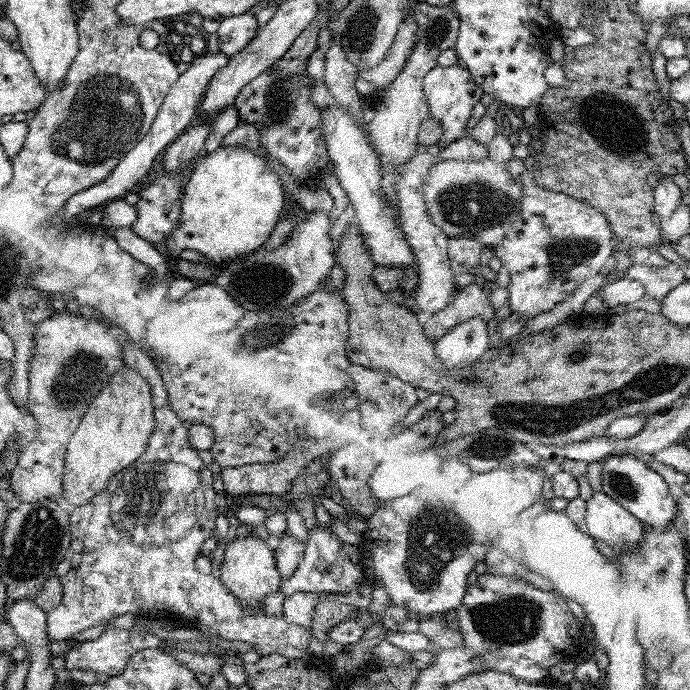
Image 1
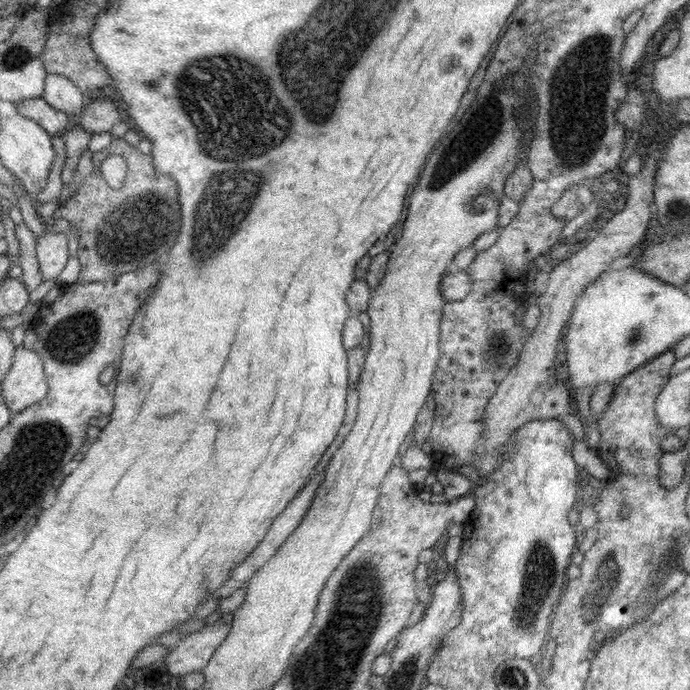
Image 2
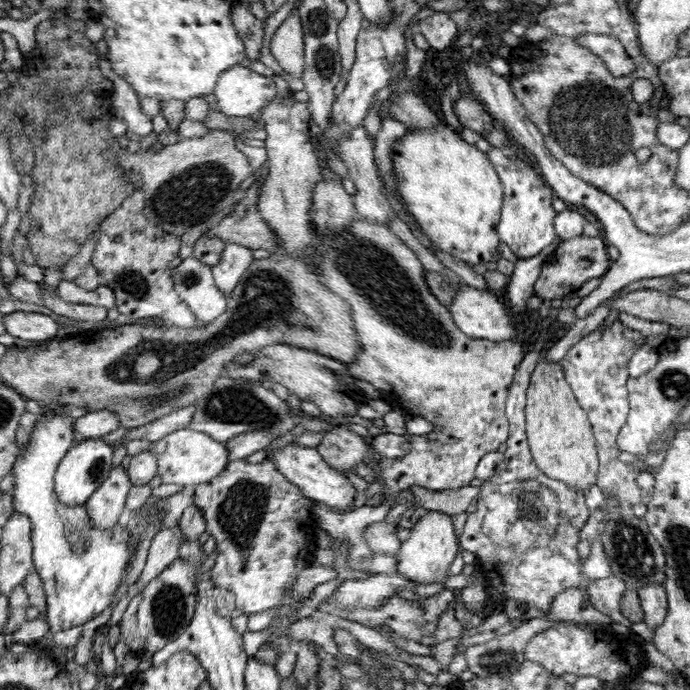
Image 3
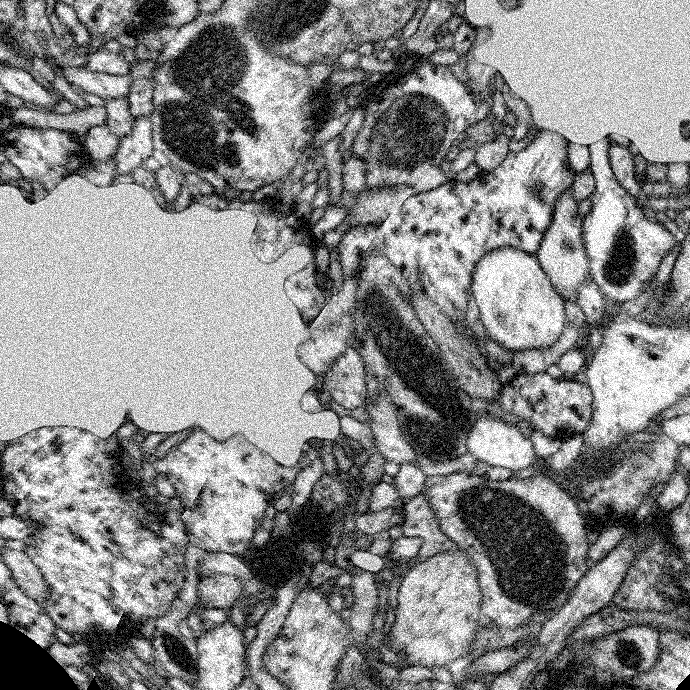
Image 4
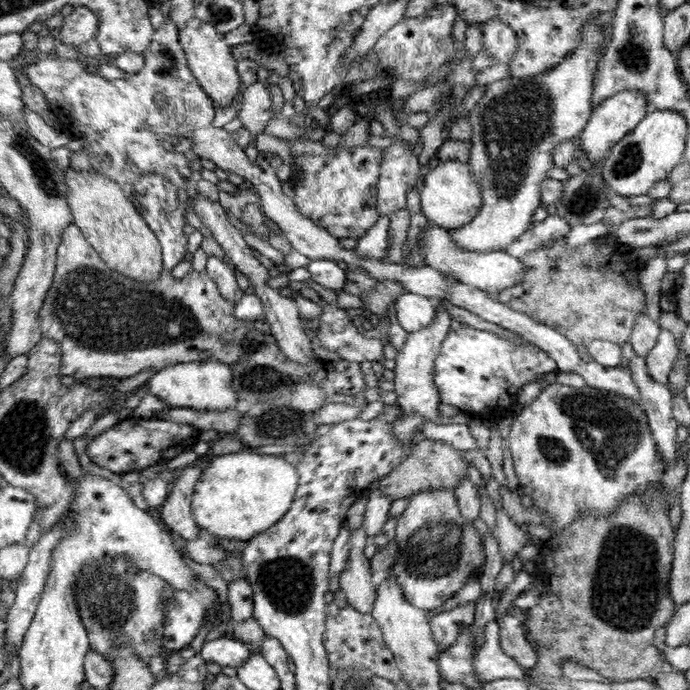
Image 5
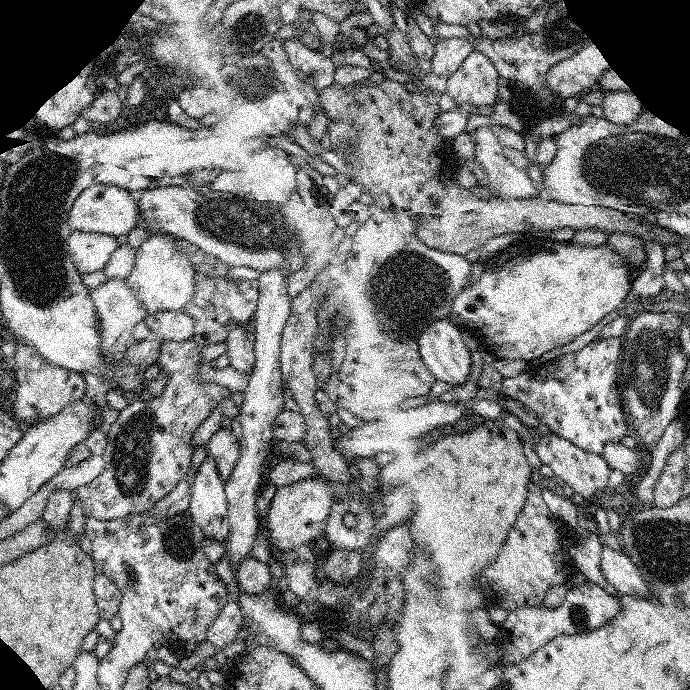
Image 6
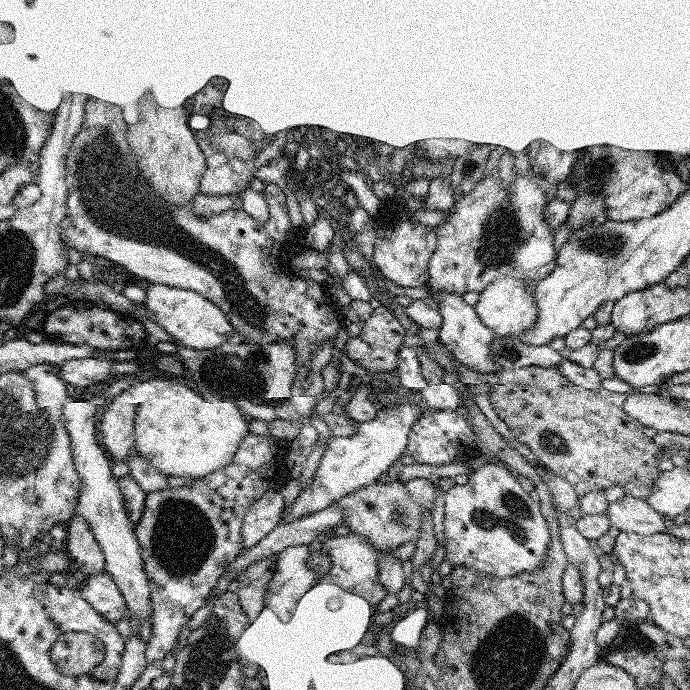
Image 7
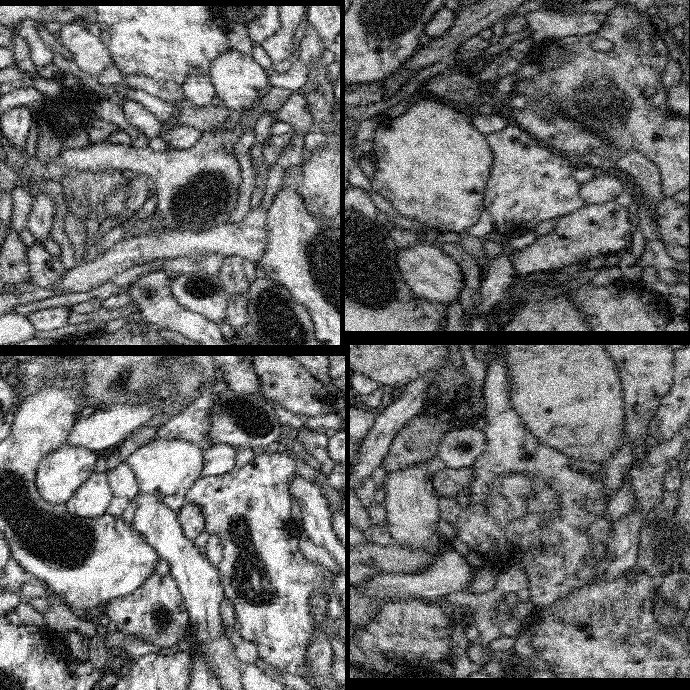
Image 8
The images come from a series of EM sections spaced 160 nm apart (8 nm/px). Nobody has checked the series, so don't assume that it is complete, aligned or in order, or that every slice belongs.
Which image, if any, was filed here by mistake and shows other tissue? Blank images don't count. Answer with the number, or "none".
2

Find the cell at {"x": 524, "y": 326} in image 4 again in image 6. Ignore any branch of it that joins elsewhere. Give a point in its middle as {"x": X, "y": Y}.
{"x": 543, "y": 297}

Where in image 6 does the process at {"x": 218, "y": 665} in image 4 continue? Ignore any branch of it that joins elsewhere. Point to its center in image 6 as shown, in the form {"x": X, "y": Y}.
{"x": 295, "y": 514}

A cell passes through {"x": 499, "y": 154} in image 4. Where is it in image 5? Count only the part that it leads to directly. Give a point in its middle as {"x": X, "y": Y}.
{"x": 354, "y": 578}

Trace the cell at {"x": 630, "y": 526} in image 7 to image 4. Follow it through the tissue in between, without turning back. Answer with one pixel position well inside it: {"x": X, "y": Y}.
{"x": 16, "y": 82}

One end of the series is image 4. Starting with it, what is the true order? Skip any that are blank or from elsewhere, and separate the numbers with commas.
4, 5, 7, 1, 3, 8, 6

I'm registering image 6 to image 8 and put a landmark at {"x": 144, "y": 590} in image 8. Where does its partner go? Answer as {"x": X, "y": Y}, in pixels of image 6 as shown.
{"x": 46, "y": 369}

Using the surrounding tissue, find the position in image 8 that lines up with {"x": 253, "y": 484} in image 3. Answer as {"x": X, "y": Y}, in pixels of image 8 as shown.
{"x": 242, "y": 495}

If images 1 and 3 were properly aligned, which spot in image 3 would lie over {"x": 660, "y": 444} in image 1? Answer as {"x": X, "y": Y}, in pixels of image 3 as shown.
{"x": 51, "y": 440}

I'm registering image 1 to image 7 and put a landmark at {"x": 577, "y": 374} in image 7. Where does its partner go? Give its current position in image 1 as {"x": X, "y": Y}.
{"x": 579, "y": 450}

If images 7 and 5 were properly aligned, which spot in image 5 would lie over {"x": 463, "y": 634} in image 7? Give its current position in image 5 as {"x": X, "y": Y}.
{"x": 568, "y": 574}

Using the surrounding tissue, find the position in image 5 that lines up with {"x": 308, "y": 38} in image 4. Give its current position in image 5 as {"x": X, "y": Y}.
{"x": 591, "y": 569}

